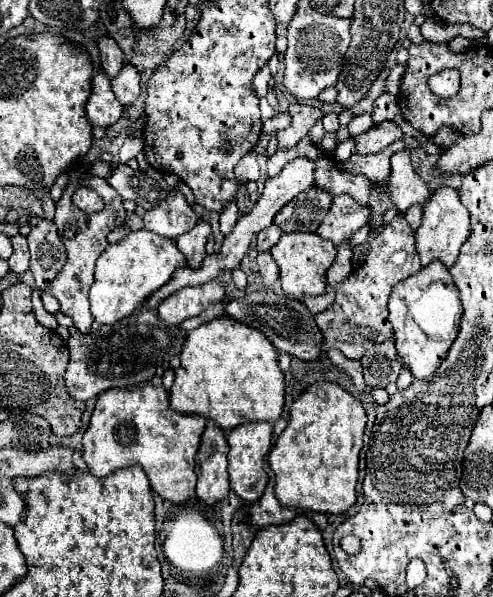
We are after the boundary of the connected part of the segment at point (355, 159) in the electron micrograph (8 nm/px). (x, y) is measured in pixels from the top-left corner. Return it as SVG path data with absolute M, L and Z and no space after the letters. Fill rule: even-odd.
M398 140L398 142L390 144L384 152L378 152L378 154L370 154L370 156L354 154L346 164L342 164L342 168L352 172L352 174L366 174L372 182L386 180L390 176L390 170L392 170L390 156L402 148L404 148L404 142Z

